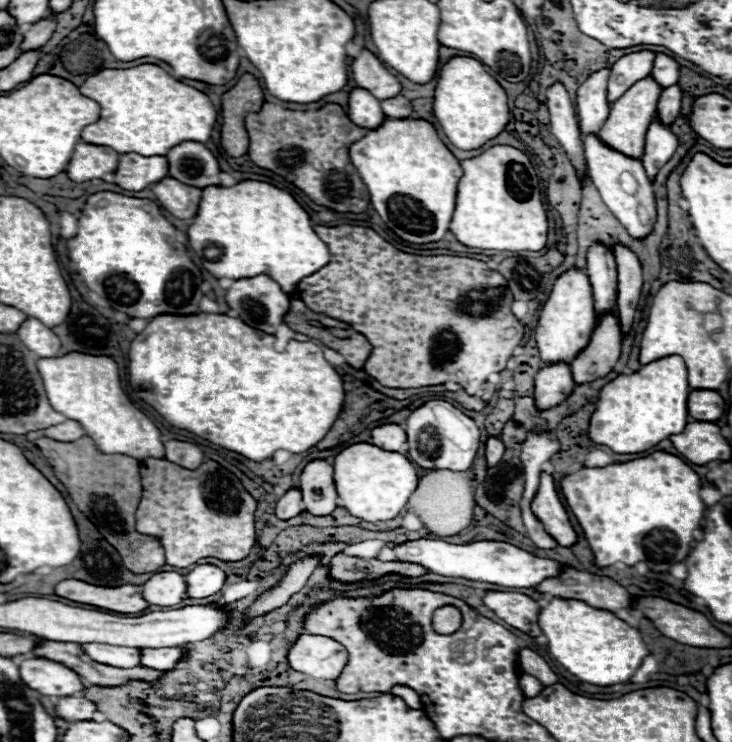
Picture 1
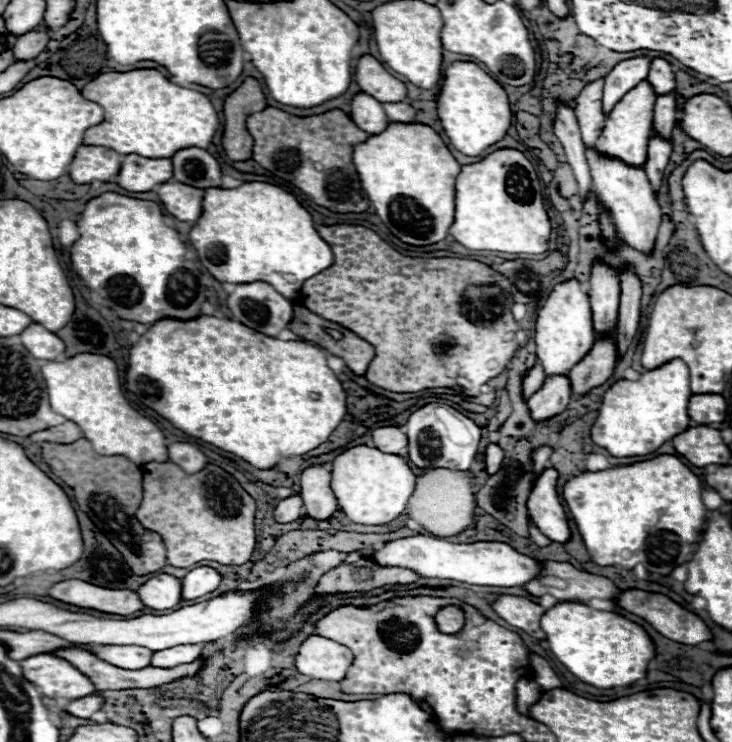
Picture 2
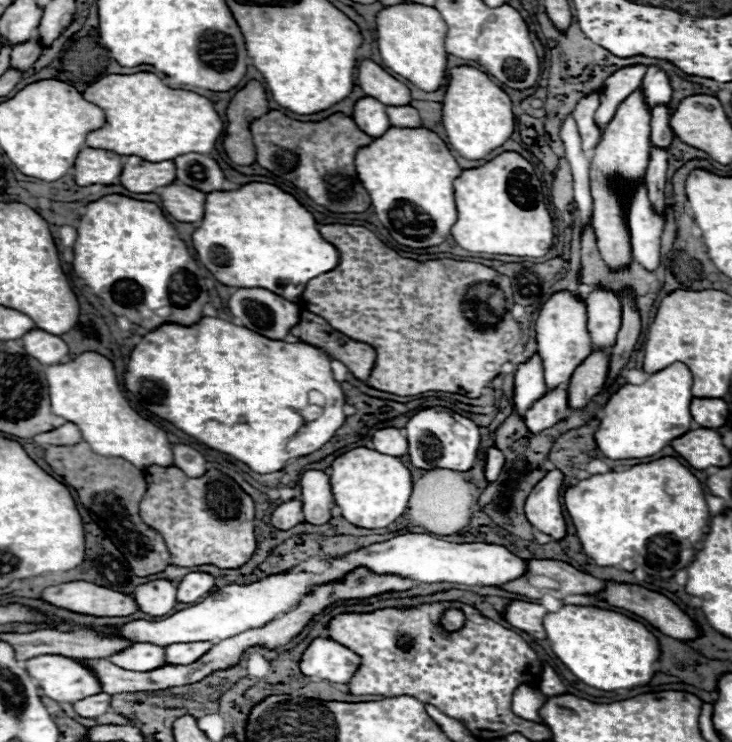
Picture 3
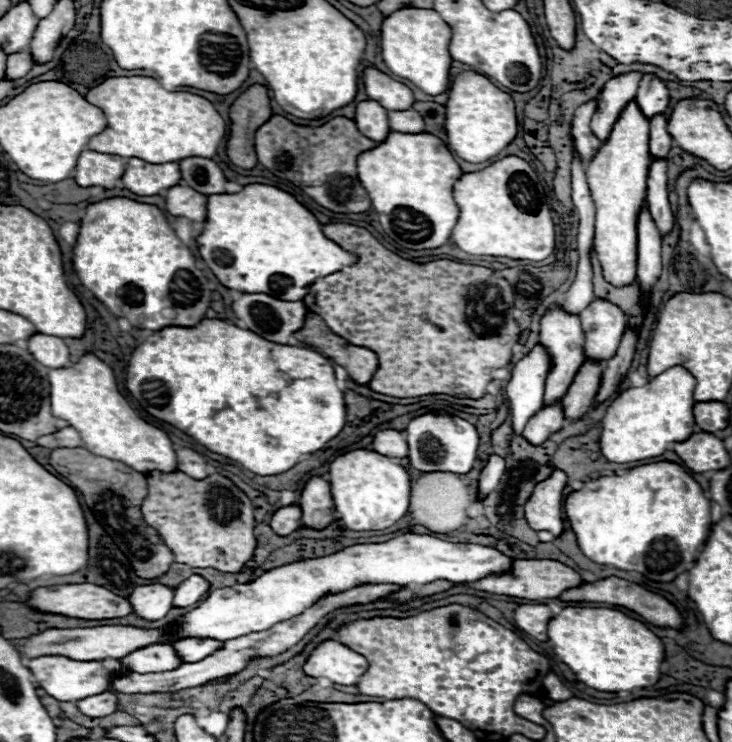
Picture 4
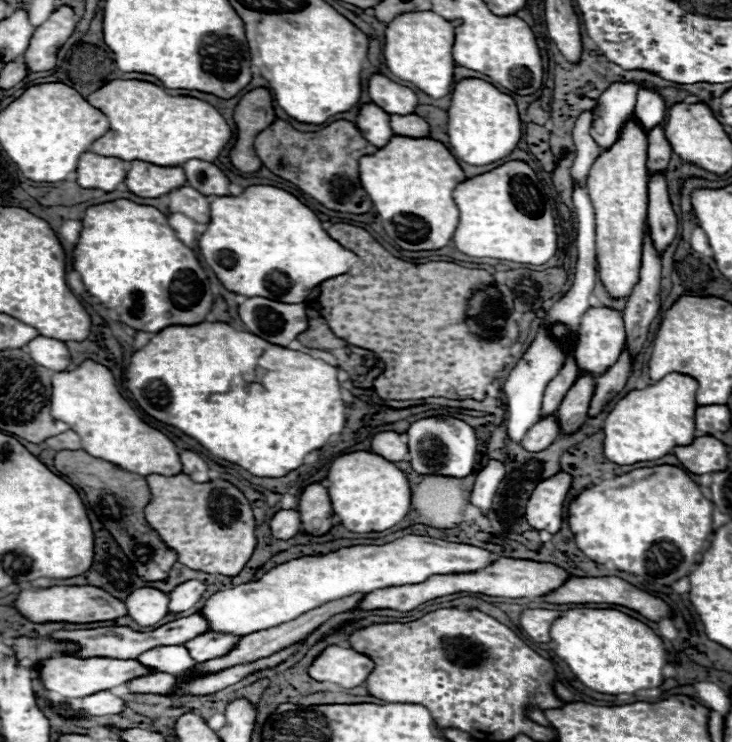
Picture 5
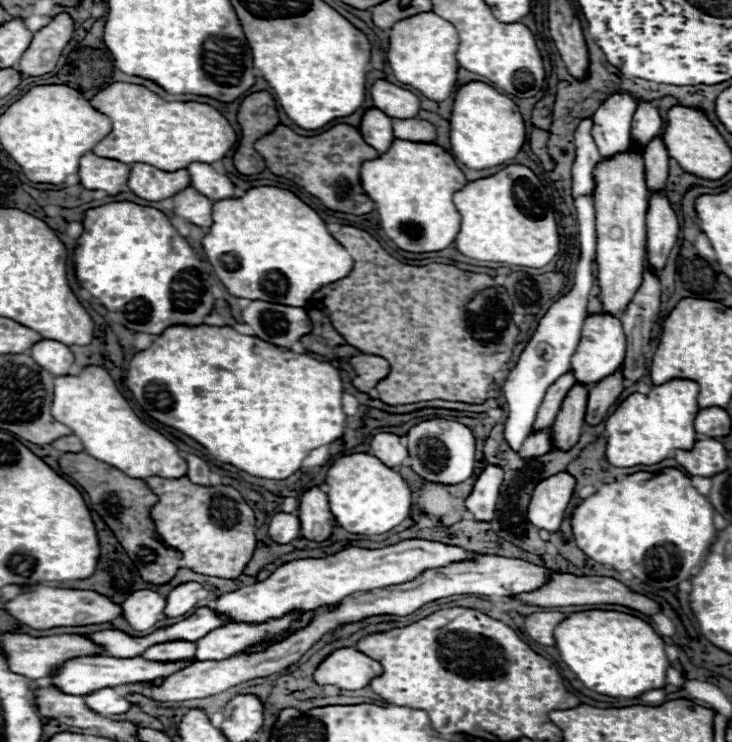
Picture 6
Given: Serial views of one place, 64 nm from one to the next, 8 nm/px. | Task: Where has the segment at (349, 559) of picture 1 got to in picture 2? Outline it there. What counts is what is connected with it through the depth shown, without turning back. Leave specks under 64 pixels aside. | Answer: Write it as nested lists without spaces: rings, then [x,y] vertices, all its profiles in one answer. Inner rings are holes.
[[[362,560],[354,564],[338,564],[330,568],[318,582],[316,592],[354,592],[372,590],[385,585],[406,585],[419,579],[412,570],[401,567],[382,567],[374,562]]]

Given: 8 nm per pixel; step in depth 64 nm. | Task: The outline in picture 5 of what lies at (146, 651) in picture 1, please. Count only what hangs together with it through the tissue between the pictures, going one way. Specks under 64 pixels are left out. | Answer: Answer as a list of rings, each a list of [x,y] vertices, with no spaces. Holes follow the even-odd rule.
[[[202,634],[190,642],[186,642],[186,650],[194,662],[206,662],[210,658],[224,656],[240,638],[230,634]]]

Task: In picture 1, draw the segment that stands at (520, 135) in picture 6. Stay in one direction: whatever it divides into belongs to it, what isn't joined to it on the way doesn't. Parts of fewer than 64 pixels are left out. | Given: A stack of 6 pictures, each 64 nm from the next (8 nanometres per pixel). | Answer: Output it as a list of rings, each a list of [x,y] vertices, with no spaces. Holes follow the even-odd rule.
[[[452,56],[438,72],[438,84],[434,90],[434,116],[442,126],[446,138],[462,150],[482,148],[490,138],[498,136],[508,120],[510,108],[504,88],[484,70],[474,58]]]

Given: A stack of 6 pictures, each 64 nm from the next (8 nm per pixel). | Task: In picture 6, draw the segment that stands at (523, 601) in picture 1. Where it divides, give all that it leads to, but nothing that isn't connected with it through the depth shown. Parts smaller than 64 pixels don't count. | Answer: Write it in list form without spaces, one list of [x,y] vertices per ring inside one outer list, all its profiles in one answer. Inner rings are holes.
[[[534,612],[524,618],[524,628],[528,636],[544,646],[554,644],[554,628],[558,622],[562,622],[566,616],[562,612]]]

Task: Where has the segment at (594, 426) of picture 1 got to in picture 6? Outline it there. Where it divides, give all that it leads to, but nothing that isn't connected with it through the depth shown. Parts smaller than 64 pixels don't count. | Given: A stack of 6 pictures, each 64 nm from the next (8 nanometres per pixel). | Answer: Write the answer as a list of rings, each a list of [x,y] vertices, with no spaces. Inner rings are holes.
[[[682,378],[654,386],[648,394],[630,394],[616,410],[606,418],[606,458],[614,466],[656,464],[674,454],[674,450],[690,450],[696,442],[694,418],[698,412],[698,384]]]

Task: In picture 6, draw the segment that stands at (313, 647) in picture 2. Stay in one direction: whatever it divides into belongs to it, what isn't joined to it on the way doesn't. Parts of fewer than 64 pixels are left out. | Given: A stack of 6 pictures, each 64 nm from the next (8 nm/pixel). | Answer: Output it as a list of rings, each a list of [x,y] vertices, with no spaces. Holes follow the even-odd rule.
[[[340,648],[318,664],[312,678],[318,684],[332,684],[342,690],[360,690],[378,674],[382,674],[382,666],[376,660],[354,648]]]

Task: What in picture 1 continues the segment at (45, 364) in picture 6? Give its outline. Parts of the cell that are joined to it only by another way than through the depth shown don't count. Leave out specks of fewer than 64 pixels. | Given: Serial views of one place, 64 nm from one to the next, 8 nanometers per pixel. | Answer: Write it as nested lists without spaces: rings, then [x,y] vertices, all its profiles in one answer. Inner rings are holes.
[[[28,318],[26,322],[22,322],[16,334],[24,342],[24,346],[32,350],[38,358],[54,358],[60,354],[58,336],[36,318]]]

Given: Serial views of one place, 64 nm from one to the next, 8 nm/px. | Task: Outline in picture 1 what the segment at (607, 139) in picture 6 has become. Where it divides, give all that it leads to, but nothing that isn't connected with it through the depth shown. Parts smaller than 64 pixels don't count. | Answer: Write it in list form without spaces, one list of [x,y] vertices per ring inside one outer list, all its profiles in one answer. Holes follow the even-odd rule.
[[[640,50],[640,52],[632,52],[632,54],[626,54],[620,60],[616,60],[612,66],[610,82],[608,82],[610,102],[620,98],[634,82],[648,76],[652,72],[654,58],[656,58],[656,52]]]

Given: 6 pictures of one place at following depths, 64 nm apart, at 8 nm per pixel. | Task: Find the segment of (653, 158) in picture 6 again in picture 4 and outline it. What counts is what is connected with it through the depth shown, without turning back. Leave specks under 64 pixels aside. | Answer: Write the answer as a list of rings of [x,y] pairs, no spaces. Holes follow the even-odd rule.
[[[656,114],[650,120],[650,154],[664,158],[668,154],[668,150],[674,146],[672,136],[668,134],[668,120],[666,114]]]

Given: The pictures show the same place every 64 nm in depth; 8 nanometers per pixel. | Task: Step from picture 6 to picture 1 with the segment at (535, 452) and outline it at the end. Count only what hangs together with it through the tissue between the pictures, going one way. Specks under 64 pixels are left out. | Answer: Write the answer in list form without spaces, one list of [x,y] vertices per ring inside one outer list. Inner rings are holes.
[[[554,362],[546,364],[536,374],[536,404],[540,408],[550,408],[558,402],[562,402],[574,388],[574,378],[570,372],[568,362]]]

